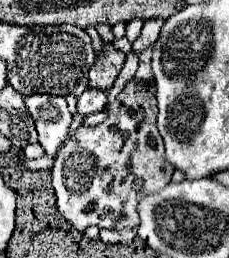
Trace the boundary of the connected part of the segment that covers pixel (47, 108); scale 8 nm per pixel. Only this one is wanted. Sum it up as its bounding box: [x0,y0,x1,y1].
[24,94,72,158]

